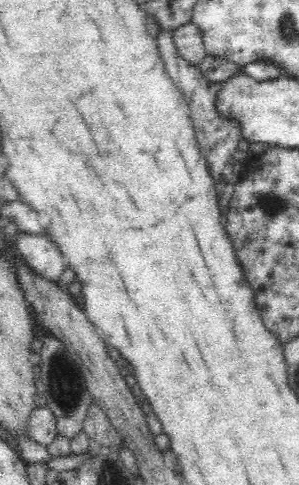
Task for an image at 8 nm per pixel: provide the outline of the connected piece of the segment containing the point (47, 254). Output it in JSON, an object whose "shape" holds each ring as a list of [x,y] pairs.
{"shape":[[[17,235],[16,250],[33,274],[53,283],[60,281],[67,269],[66,260],[48,236]]]}

